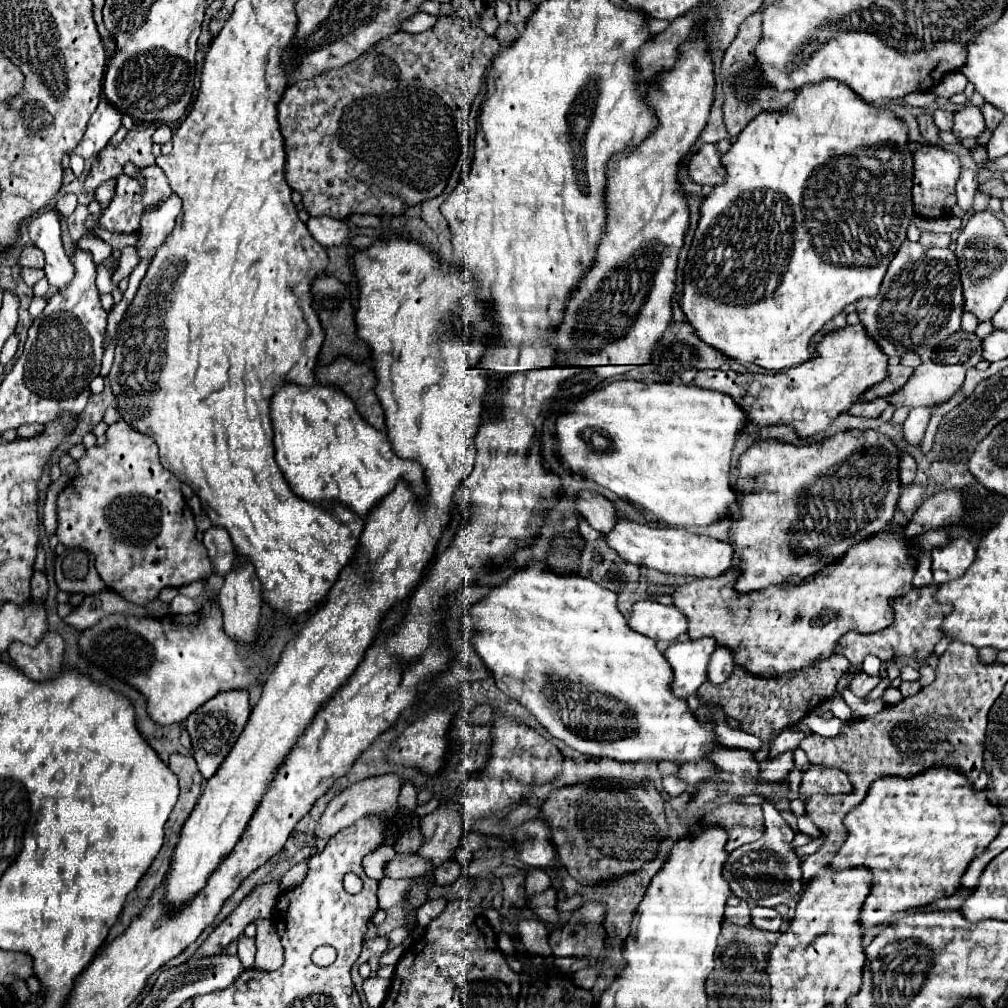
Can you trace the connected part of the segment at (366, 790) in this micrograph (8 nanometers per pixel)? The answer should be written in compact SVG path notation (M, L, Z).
M384 774L384 776L370 776L366 780L360 780L348 788L344 788L338 796L332 798L332 802L328 804L318 828L316 828L316 836L334 836L336 832L340 832L342 828L352 826L354 822L358 822L362 816L368 814L384 814L384 816L392 816L398 812L398 796L400 796L400 788L402 788L402 778L398 774Z

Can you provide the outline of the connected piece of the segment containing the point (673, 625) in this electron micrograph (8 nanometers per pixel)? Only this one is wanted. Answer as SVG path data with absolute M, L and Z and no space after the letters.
M654 600L636 602L628 626L656 642L676 642L688 634L688 618L674 606L664 606Z

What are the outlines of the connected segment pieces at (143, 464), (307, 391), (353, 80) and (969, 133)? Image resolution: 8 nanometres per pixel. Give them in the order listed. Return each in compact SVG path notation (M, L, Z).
M120 420L120 422L112 424L112 426L108 426L106 438L108 438L108 442L104 446L94 446L94 448L86 450L86 456L78 460L78 474L76 474L76 478L70 480L68 486L58 494L58 528L56 528L58 540L66 548L78 546L78 548L90 550L96 556L96 570L98 570L100 578L104 580L104 584L110 590L122 594L126 600L130 600L130 602L134 602L138 606L144 606L146 602L154 600L162 588L170 588L170 586L180 588L180 586L186 586L186 584L196 582L196 580L206 580L214 572L214 564L210 562L204 544L196 540L196 522L194 522L192 510L188 508L188 504L186 504L186 500L184 500L184 496L180 492L180 480L170 470L166 470L162 466L162 462L158 460L158 446L154 444L154 440L148 440L148 436L138 432L126 420Z
M286 382L278 386L274 396L270 398L270 418L274 428L276 462L286 474L286 480L290 482L292 490L310 502L322 504L322 500L326 500L328 504L336 500L350 506L360 516L366 516L374 508L374 504L378 504L396 486L398 478L406 478L418 494L424 492L424 476L418 462L398 458L390 446L386 432L378 432L374 426L370 426L360 416L354 400L350 400L350 396L346 396L338 386L300 386Z
M440 16L436 26L426 32L420 32L420 34L396 32L394 36L382 40L378 46L374 46L372 50L362 54L358 60L354 60L342 68L326 70L326 72L318 74L316 78L294 82L292 86L288 86L280 104L278 104L278 122L280 122L280 130L284 136L286 154L288 154L286 180L292 190L302 194L302 204L304 204L306 212L310 216L330 216L336 220L344 220L350 214L350 210L358 212L358 214L374 214L374 216L402 216L406 208L440 196L448 178L450 178L450 172L454 170L454 166L460 158L460 150L464 148L464 140L468 136L466 116L468 116L470 104L474 102L476 94L480 92L480 78L484 78L488 64L492 62L492 58L498 52L500 52L500 44L498 44L496 36L486 34L482 28L472 26L470 22L466 22L460 16Z
M966 106L966 108L956 112L954 130L952 130L952 134L956 138L960 138L960 140L964 140L964 138L978 140L984 130L986 130L986 122L984 122L984 116L982 116L980 108Z

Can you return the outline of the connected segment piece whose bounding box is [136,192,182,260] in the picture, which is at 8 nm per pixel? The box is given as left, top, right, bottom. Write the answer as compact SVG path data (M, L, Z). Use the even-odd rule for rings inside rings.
M172 192L170 198L164 200L156 212L144 214L142 226L140 226L140 242L142 244L136 246L140 260L144 260L144 258L152 260L156 250L164 244L166 236L172 232L180 210L182 210L182 202L180 202L178 194Z

